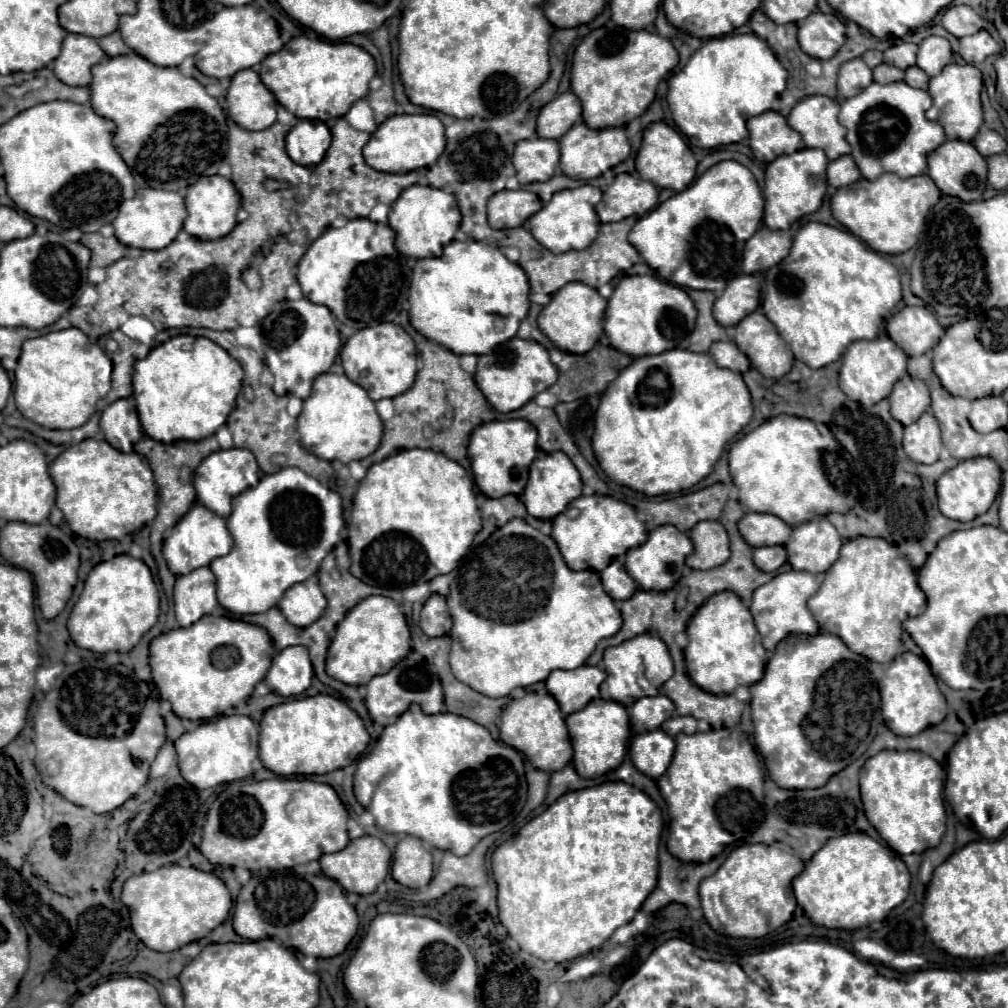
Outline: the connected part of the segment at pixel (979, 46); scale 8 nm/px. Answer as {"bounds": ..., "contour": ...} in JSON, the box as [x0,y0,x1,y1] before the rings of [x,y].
{"bounds":[960,31,1000,63],"contour":[[[978,31],[976,35],[960,39],[960,55],[966,63],[980,63],[998,51],[1000,45],[986,31]]]}

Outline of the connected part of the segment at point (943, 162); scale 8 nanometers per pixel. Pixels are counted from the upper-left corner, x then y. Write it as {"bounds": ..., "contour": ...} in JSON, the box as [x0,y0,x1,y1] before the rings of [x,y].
{"bounds":[928,139,988,201],"contour":[[[960,139],[946,141],[944,145],[940,145],[928,157],[928,175],[938,185],[938,189],[942,193],[958,197],[962,201],[978,201],[978,199],[982,199],[982,193],[986,189],[986,173],[988,173],[986,159],[968,141],[960,141]]]}

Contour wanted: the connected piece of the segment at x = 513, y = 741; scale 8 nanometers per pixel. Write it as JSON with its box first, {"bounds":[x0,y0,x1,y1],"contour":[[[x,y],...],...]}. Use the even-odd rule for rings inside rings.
{"bounds":[500,682,572,773],"contour":[[[543,682],[530,688],[517,688],[510,694],[510,703],[502,711],[500,739],[506,745],[524,753],[536,769],[542,769],[546,773],[560,771],[572,761],[572,745],[564,723],[564,715]]]}

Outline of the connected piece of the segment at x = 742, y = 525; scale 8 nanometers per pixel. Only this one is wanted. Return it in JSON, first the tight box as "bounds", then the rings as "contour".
{"bounds":[738,513,792,547],"contour":[[[746,513],[738,523],[738,529],[746,543],[752,547],[786,545],[792,533],[792,527],[786,525],[780,517],[766,513]]]}

